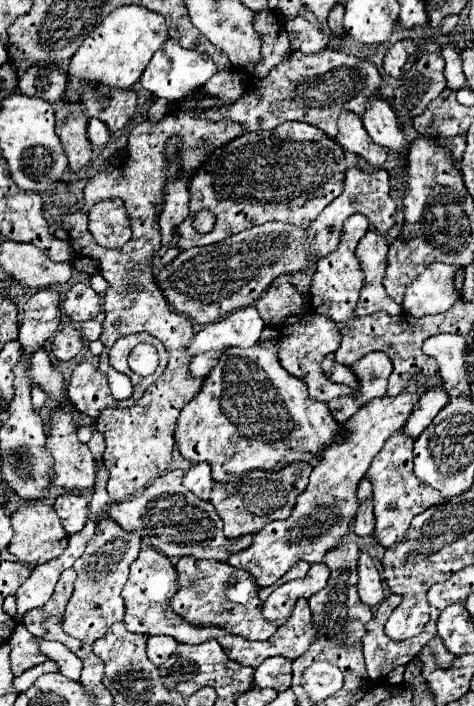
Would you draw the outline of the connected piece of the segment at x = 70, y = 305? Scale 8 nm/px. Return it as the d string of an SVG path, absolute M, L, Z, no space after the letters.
M74 283L66 293L66 299L62 305L64 305L66 317L74 323L96 319L98 313L102 311L100 295L84 283Z

